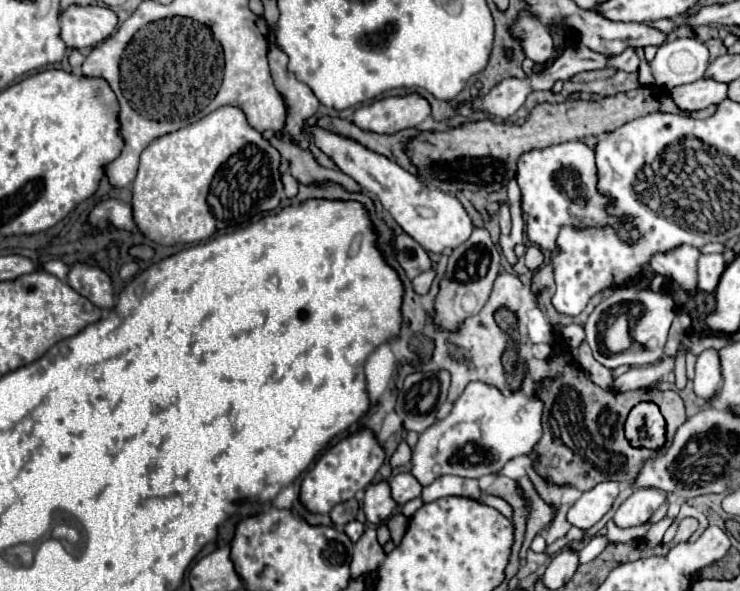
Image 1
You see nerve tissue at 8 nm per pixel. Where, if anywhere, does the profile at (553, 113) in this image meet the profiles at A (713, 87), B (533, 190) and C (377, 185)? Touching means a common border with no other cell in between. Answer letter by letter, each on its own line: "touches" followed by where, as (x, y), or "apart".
A: touches (688, 110)
B: touches (541, 148)
C: touches (432, 187)

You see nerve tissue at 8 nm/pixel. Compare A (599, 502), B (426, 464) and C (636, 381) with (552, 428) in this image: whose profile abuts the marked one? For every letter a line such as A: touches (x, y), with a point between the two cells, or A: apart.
A: touches (600, 482)
B: touches (540, 419)
C: touches (631, 390)

